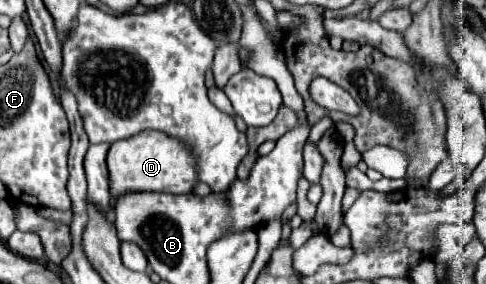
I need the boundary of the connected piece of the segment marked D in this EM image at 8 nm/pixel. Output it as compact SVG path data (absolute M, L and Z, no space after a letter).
M140 131L134 137L114 141L106 163L110 173L110 205L116 205L116 199L126 193L190 193L198 181L194 153L162 131Z

